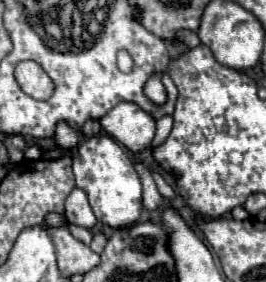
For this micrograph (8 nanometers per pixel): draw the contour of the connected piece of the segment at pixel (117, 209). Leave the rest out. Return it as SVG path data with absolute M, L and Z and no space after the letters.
M98 134L92 138L82 140L78 146L64 150L64 148L50 148L42 154L46 160L56 160L60 156L72 156L72 170L76 178L76 186L82 188L90 200L90 208L98 222L110 228L130 228L138 222L142 214L142 184L134 168L132 156L110 136Z

